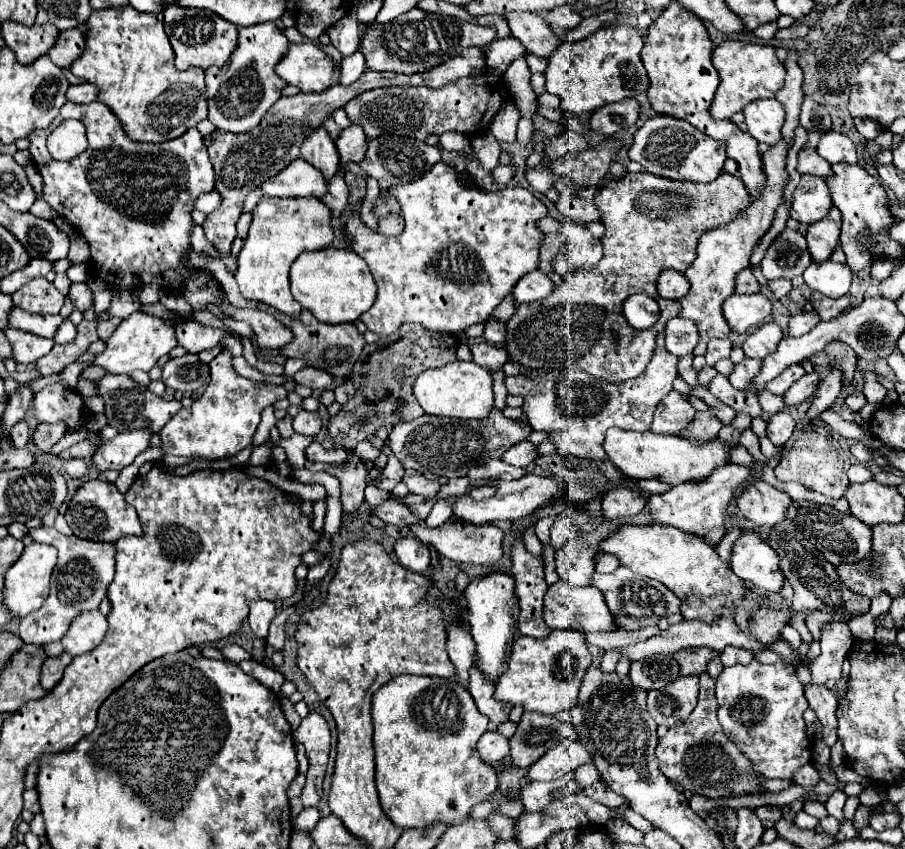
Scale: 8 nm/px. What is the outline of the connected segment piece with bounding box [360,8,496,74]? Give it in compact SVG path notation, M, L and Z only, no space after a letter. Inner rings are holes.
M410 10L398 18L394 18L392 22L386 24L370 24L366 28L366 32L360 38L360 50L366 58L366 68L368 70L386 70L386 72L400 72L400 74L418 74L418 72L426 72L438 64L444 64L446 60L450 60L452 56L458 56L464 48L470 46L488 46L492 40L496 38L496 30L494 28L486 28L486 26L478 26L478 24L470 24L452 18L452 16L442 16L442 14L428 14L424 10ZM402 24L408 26L416 26L416 24L430 24L436 32L436 44L412 44L412 48L402 48Z

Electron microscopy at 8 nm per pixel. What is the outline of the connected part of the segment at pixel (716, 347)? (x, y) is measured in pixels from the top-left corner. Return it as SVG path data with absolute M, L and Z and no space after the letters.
M712 338L708 342L708 350L706 350L706 362L710 366L714 366L718 360L722 358L728 358L730 356L730 350L732 350L732 342L728 338Z

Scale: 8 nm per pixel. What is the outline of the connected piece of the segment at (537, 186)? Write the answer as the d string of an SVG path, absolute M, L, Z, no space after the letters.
M534 168L534 170L528 170L526 172L526 180L528 180L528 184L534 188L534 190L538 190L538 192L546 192L558 178L552 174L552 172L548 172L546 168Z

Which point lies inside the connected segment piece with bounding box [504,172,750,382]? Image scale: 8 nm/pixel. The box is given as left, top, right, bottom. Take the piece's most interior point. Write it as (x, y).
(575, 326)

